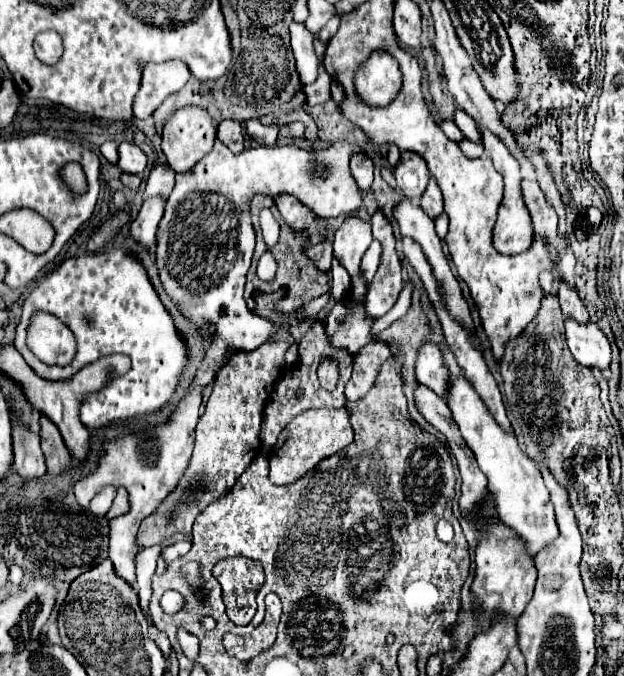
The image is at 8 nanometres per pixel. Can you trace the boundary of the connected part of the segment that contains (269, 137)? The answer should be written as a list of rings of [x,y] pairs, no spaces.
[[[249,120],[247,124],[247,134],[257,140],[259,144],[275,144],[275,130],[277,126],[263,126],[259,120]]]

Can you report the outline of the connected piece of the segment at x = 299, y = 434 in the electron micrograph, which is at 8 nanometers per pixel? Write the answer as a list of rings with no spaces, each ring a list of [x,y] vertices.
[[[311,408],[295,416],[285,430],[279,434],[279,444],[275,444],[269,460],[269,479],[273,484],[293,484],[307,470],[315,468],[321,460],[345,450],[353,442],[353,428],[349,424],[349,412],[345,408]]]

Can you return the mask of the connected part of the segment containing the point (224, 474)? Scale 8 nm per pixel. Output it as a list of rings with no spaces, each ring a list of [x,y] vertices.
[[[271,340],[249,354],[233,354],[229,364],[219,370],[213,382],[213,392],[205,406],[205,414],[199,418],[195,430],[195,448],[189,466],[165,502],[161,502],[161,506],[157,506],[151,516],[143,518],[137,530],[141,548],[157,546],[175,532],[191,532],[195,518],[205,510],[205,506],[227,494],[237,478],[247,470],[249,462],[259,452],[263,408],[273,392],[275,382],[285,372],[287,348],[289,342]]]

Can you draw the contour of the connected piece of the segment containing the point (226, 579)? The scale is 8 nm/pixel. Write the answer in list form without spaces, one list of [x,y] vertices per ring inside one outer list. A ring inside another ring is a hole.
[[[245,556],[225,558],[215,564],[213,576],[223,586],[223,602],[227,606],[227,616],[237,626],[249,624],[257,610],[257,590],[265,582],[261,562],[249,560]]]

